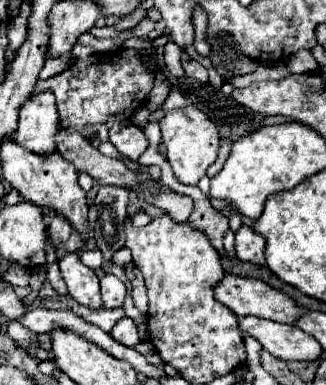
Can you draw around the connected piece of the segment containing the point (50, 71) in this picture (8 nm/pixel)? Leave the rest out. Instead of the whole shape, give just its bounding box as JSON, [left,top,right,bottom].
[41,54,73,78]

